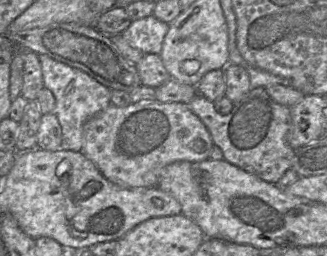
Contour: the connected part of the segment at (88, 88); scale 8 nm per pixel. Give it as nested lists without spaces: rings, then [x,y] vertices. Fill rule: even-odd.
[[[38,55],[41,63],[44,87],[52,92],[56,115],[62,129],[60,150],[82,152],[84,123],[111,105],[111,91],[88,74],[55,61],[47,55]]]

